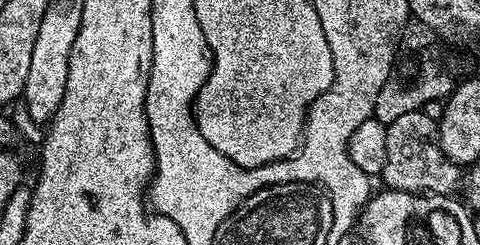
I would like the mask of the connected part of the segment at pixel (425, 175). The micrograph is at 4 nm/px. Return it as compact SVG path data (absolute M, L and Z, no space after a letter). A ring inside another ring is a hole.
M420 108L399 116L387 126L386 163L382 174L382 180L385 181L383 184L387 188L425 195L433 193L452 195L461 188L461 166L444 157L437 121L430 119Z

